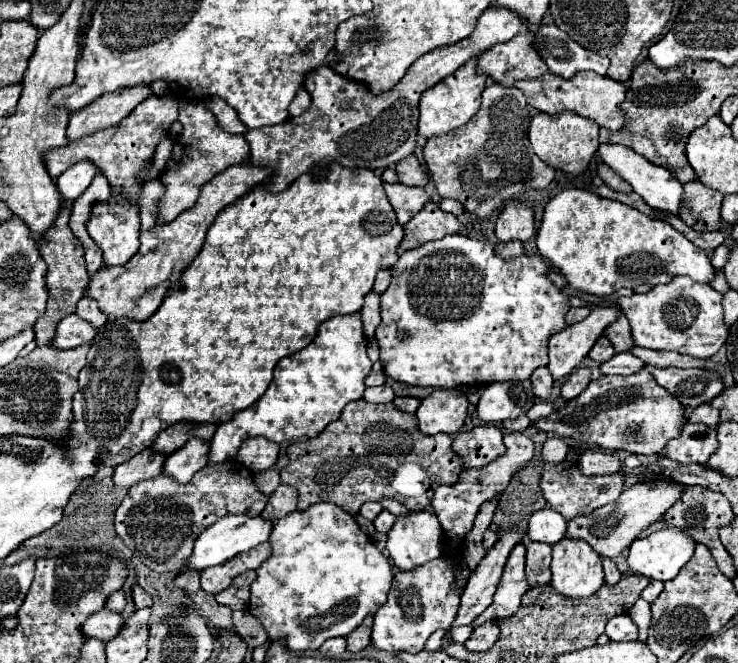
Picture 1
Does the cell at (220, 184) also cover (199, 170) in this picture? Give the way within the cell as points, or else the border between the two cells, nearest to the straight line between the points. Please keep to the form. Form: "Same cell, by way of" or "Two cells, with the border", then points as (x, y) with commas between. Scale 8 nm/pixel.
Two cells, with the border (175, 220), (181, 213), (187, 212), (187, 209), (192, 209), (195, 206), (201, 189), (215, 175), (222, 173), (229, 167), (240, 165), (247, 161)

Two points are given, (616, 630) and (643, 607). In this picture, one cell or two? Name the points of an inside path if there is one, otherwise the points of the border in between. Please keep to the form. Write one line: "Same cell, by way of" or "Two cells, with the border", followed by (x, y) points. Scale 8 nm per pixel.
Two cells, with the border (629, 614), (629, 617), (631, 617), (633, 623), (635, 623), (635, 625), (637, 625), (638, 627), (638, 639)

